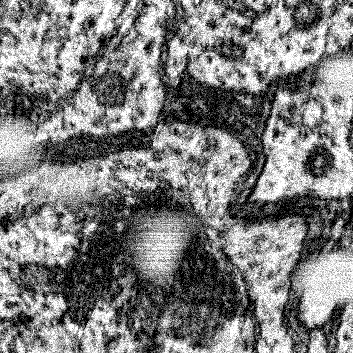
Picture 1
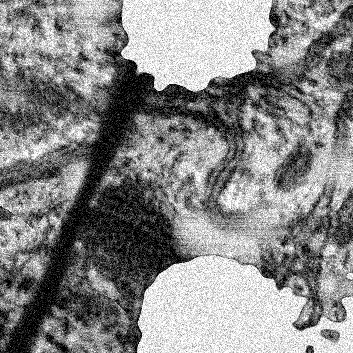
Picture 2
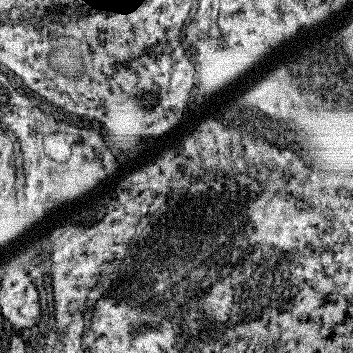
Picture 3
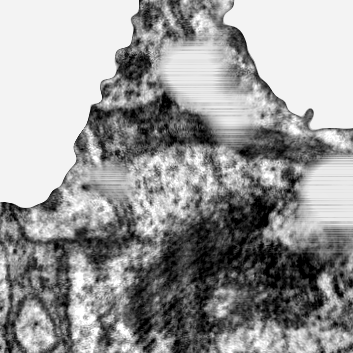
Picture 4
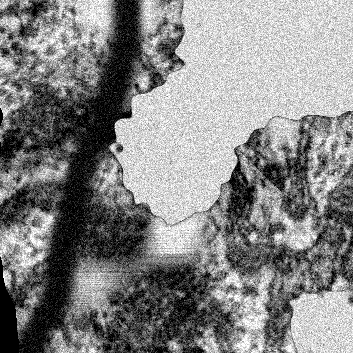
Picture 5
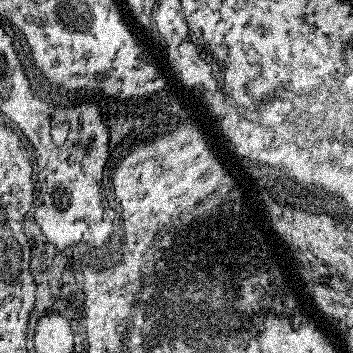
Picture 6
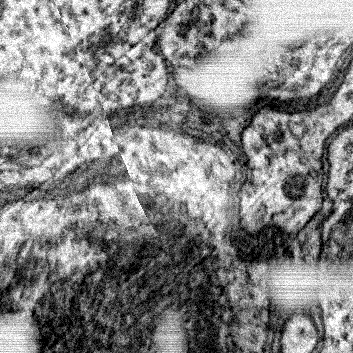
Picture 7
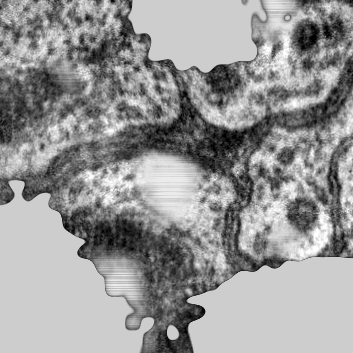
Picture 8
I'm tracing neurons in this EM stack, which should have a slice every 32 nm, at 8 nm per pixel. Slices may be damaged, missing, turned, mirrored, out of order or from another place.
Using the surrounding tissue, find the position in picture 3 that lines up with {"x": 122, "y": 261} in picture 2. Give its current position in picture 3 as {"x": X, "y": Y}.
{"x": 199, "y": 271}

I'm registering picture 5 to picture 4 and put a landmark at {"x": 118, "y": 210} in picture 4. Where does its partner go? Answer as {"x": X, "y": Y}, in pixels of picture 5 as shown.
{"x": 241, "y": 209}

